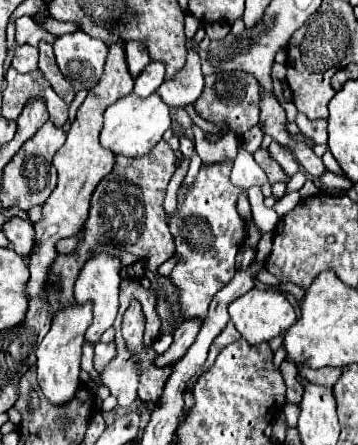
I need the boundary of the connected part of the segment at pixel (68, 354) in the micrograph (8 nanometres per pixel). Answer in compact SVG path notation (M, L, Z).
M73 303L61 311L55 313L51 321L49 333L43 337L43 341L37 347L37 379L43 395L51 403L67 403L77 387L79 387L79 359L81 359L81 345L85 339L85 331L91 323L91 309L93 303Z

